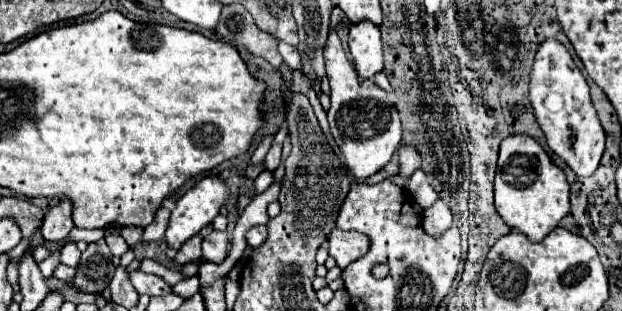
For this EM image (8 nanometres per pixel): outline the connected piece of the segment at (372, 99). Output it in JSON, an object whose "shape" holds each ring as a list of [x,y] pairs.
{"shape":[[[329,29],[329,43],[325,45],[325,67],[331,83],[331,109],[327,113],[331,135],[349,173],[353,173],[355,179],[365,181],[383,169],[383,165],[389,163],[395,155],[401,143],[399,113],[393,105],[387,103],[387,93],[381,87],[377,87],[373,81],[357,81],[357,73],[345,57],[341,41],[333,29]]]}

